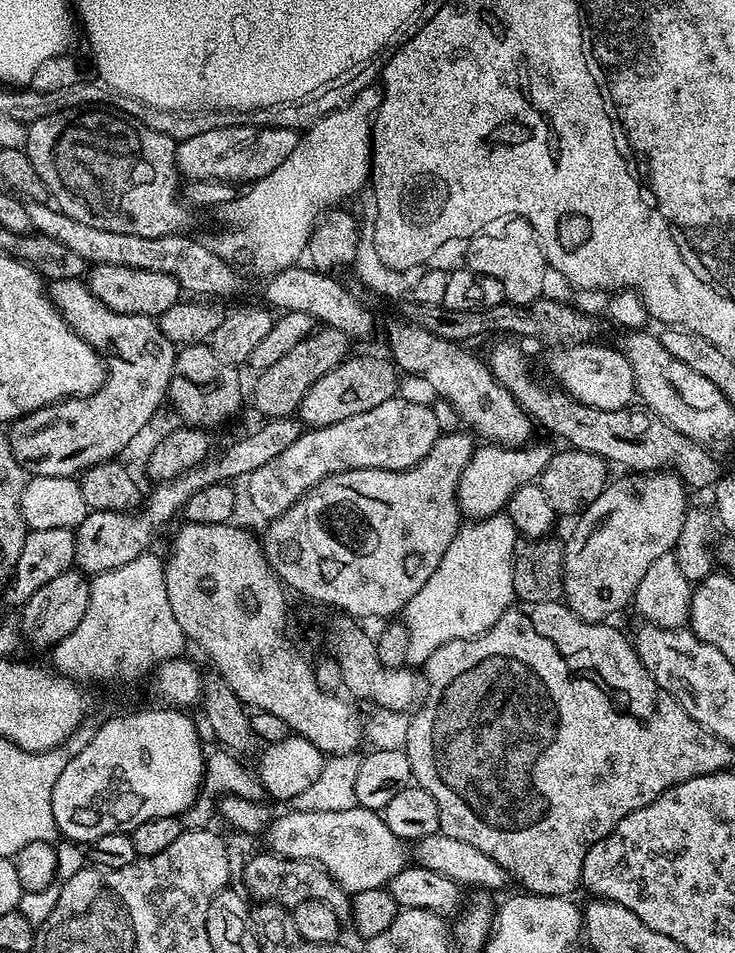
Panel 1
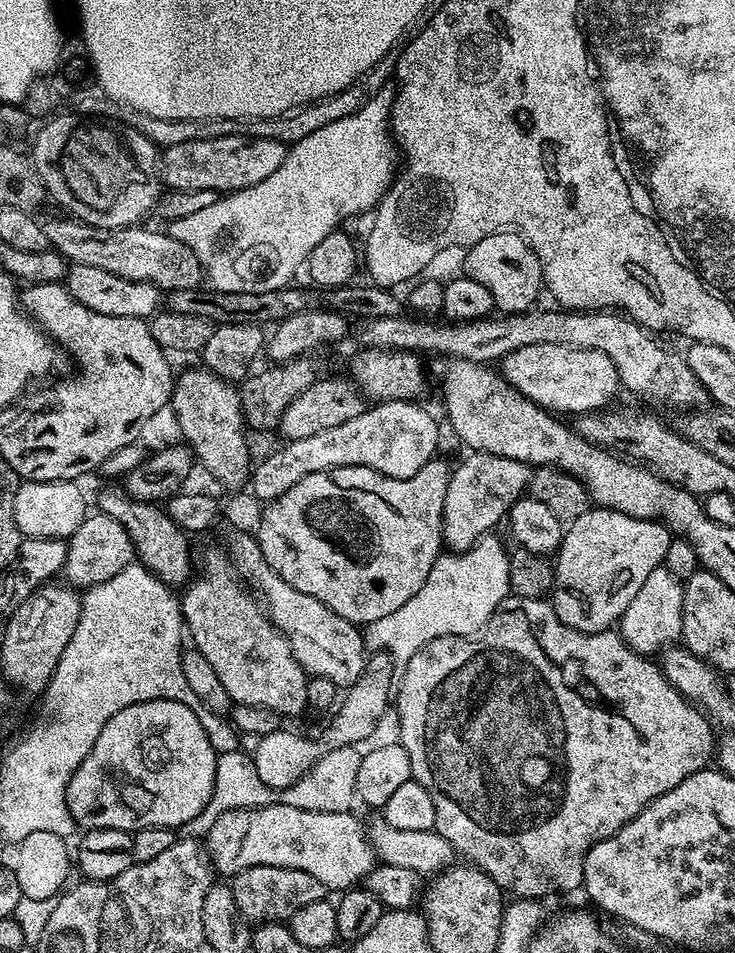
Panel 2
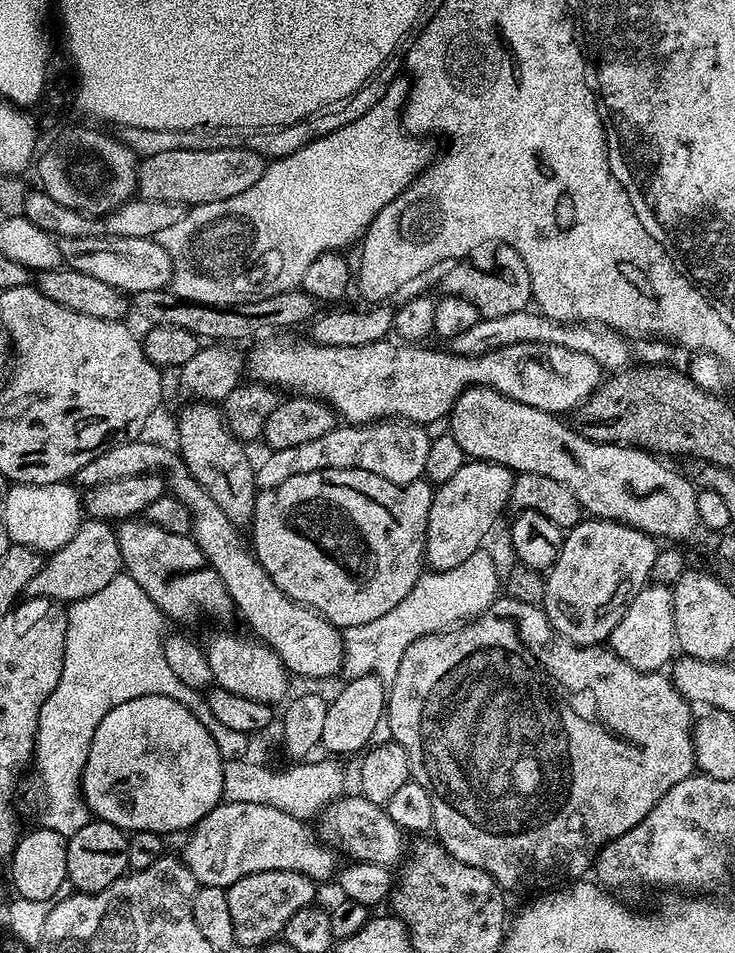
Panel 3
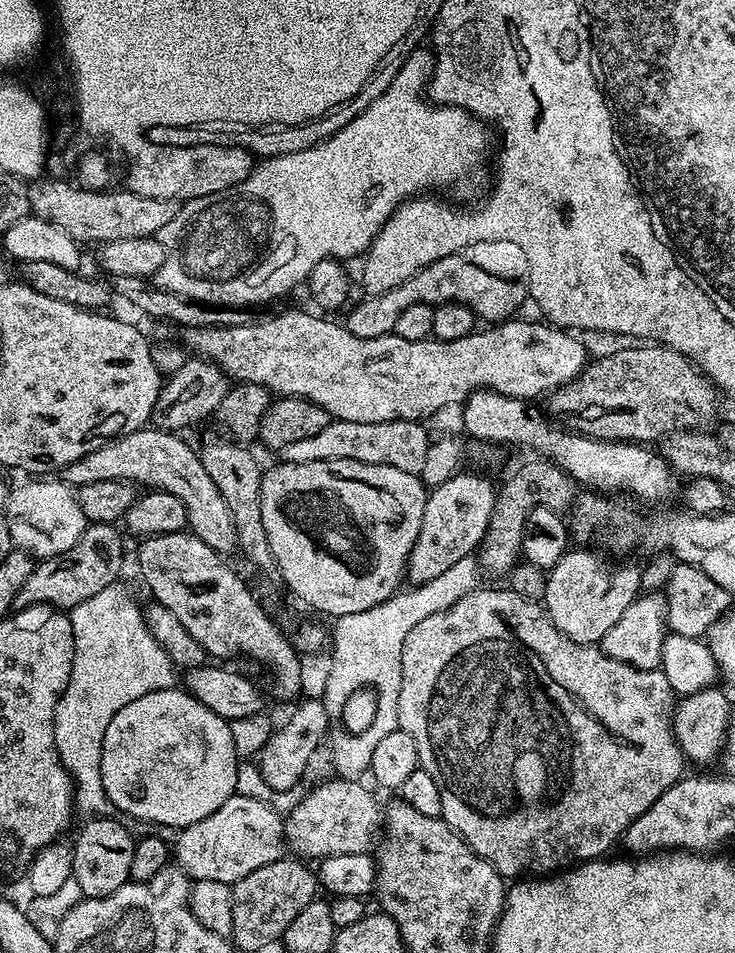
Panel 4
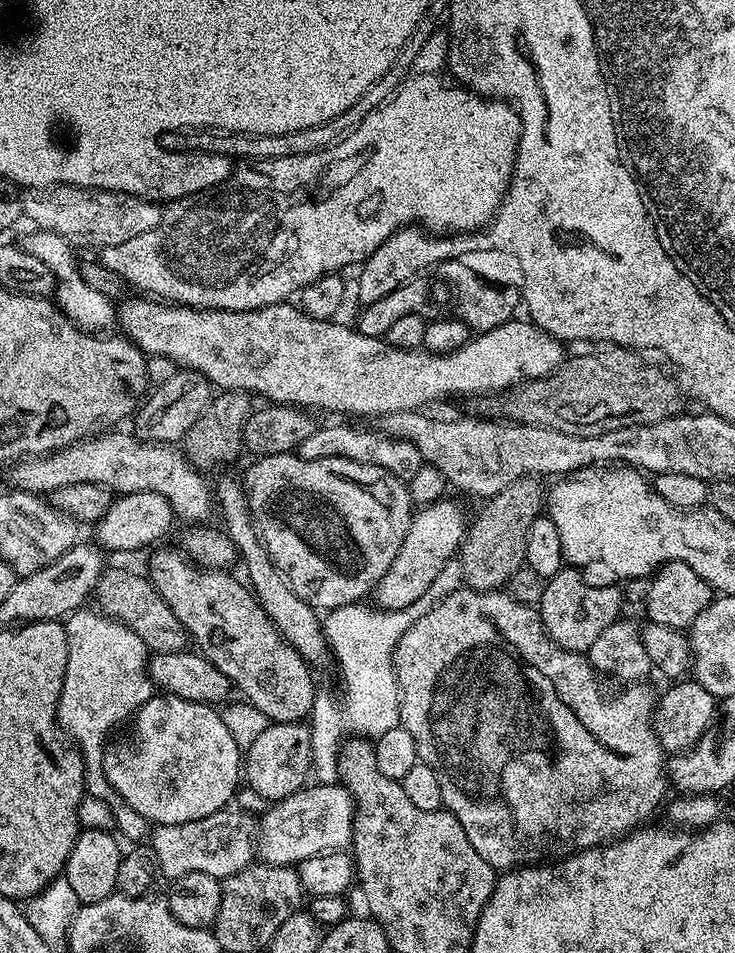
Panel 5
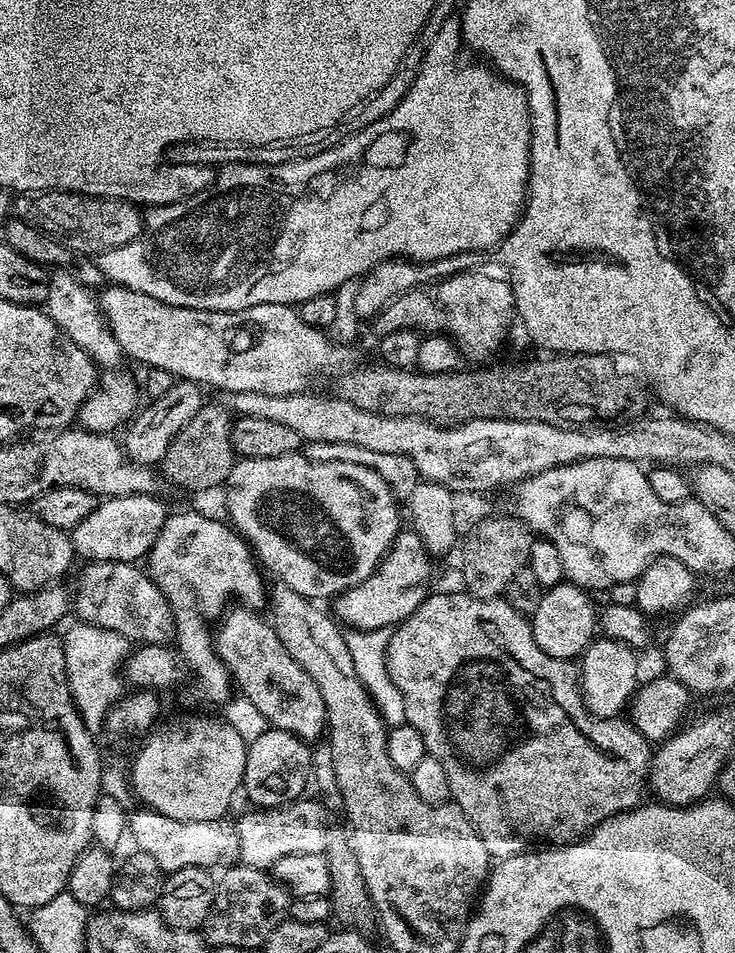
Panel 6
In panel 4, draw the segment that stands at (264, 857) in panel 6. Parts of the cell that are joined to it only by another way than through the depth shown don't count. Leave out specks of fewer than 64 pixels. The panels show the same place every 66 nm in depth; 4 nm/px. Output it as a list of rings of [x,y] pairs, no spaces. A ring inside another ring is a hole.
[[[331,778],[302,797],[283,817],[284,838],[297,857],[371,853],[382,832],[382,808],[360,780]]]

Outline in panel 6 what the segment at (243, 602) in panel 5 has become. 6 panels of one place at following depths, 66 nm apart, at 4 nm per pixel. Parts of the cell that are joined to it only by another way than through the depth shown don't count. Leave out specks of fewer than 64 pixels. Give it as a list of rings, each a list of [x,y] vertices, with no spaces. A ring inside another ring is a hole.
[[[232,606],[219,617],[220,625],[215,625],[214,628],[214,643],[220,661],[227,666],[239,695],[254,702],[254,706],[258,707],[259,713],[266,718],[269,726],[286,730],[305,742],[313,742],[312,740],[318,739],[319,736],[321,739],[326,732],[328,711],[324,708],[320,688],[314,686],[314,678],[306,674],[304,667],[294,662],[294,658],[290,658],[290,650],[282,646],[282,638],[278,638],[271,623],[265,617],[263,620],[260,614],[247,606]]]

